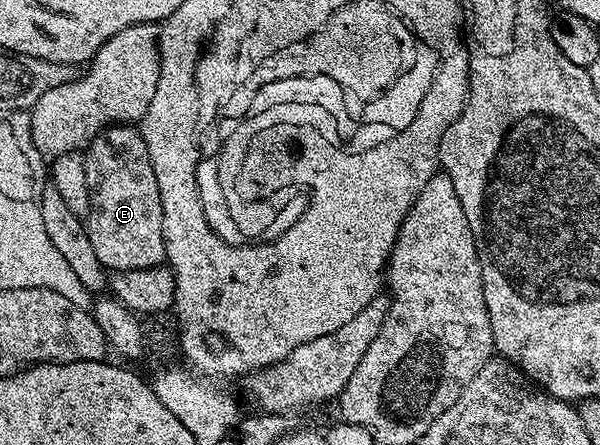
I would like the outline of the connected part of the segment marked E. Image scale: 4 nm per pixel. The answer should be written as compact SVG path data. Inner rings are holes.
M133 124L109 125L100 130L90 140L84 151L85 167L87 168L87 184L89 185L89 214L83 219L87 236L90 237L91 245L106 271L116 272L118 270L142 270L152 266L162 265L166 261L165 241L163 240L163 204L159 200L159 184L155 180L155 168L151 164L151 156L147 156L147 144L143 140L140 129Z

